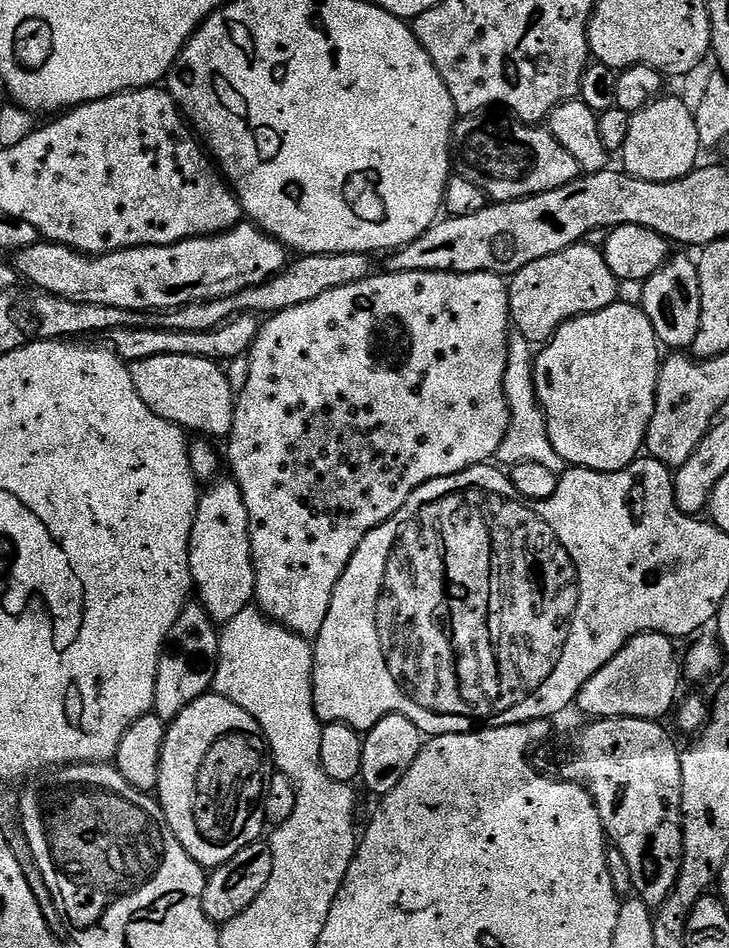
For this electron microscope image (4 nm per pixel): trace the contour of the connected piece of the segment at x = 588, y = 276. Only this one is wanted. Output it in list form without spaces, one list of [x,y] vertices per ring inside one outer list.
[[[581,242],[518,270],[508,284],[508,311],[515,331],[540,346],[551,340],[568,320],[589,316],[617,303],[617,294],[618,281],[610,266],[606,266],[603,251]]]

